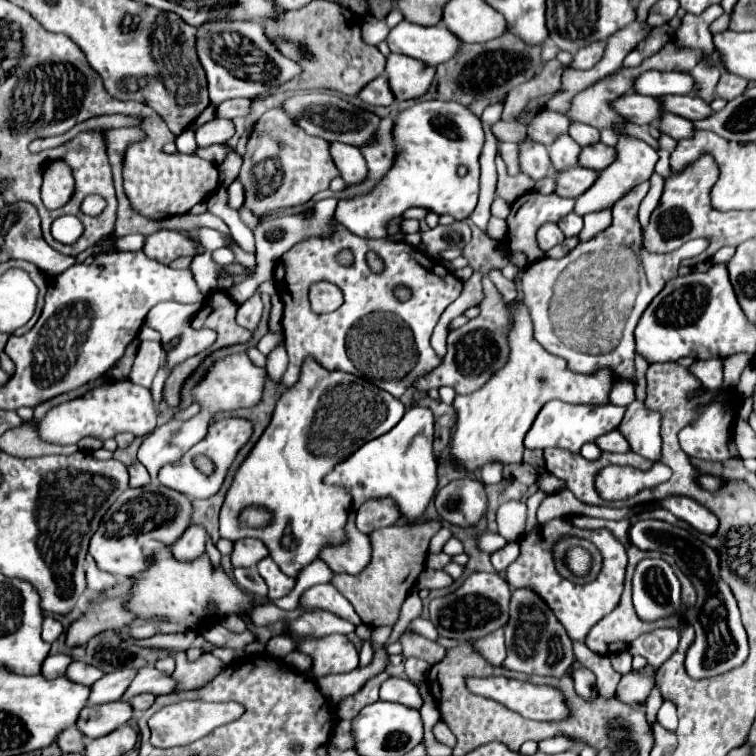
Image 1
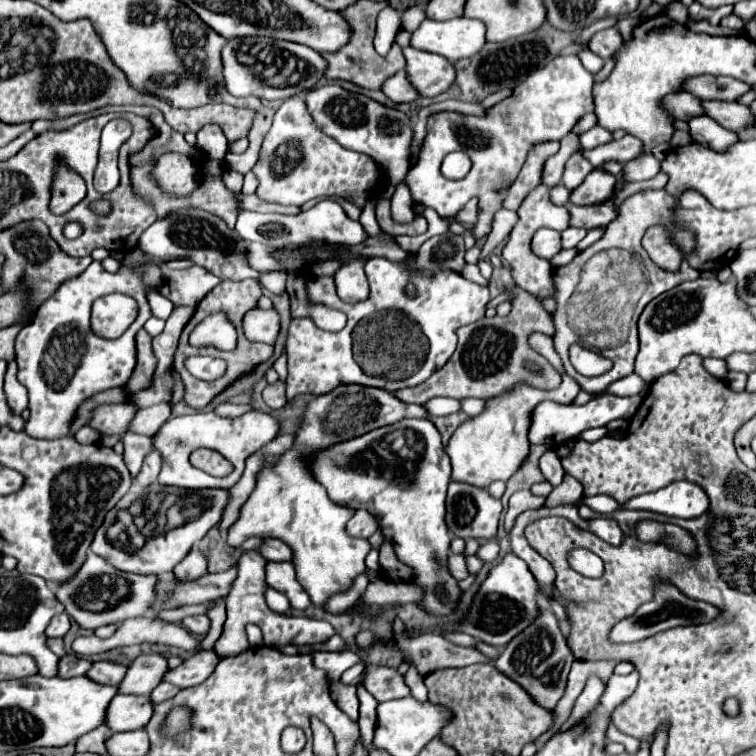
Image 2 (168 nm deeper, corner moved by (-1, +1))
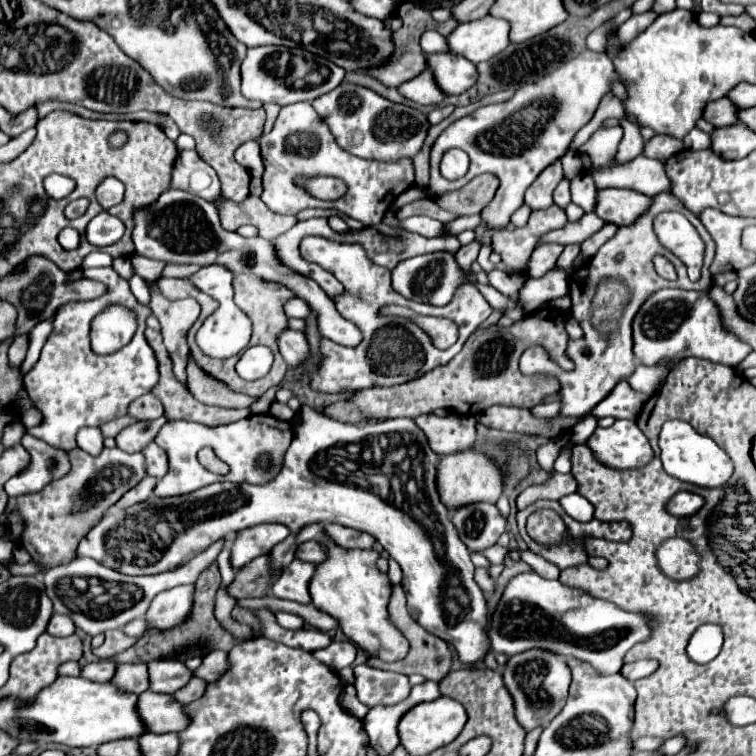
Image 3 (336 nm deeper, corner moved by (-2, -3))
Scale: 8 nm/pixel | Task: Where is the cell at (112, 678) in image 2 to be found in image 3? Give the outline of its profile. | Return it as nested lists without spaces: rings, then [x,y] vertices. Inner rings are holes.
[[[118,664],[118,672],[114,672],[114,680],[110,682],[124,692],[142,694],[148,690],[148,668],[146,664]]]

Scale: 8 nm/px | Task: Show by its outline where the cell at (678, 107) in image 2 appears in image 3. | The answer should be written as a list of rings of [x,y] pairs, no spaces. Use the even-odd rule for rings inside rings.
[[[722,98],[722,100],[714,100],[714,102],[706,104],[702,110],[702,118],[706,122],[710,122],[712,126],[730,126],[730,124],[738,122],[736,112],[738,112],[738,108],[728,98]]]

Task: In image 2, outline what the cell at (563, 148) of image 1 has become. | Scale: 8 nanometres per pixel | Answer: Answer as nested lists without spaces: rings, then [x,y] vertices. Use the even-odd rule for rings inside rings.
[[[575,152],[567,164],[565,164],[565,174],[563,174],[563,186],[567,190],[575,190],[583,180],[585,176],[593,170],[593,166],[581,156],[581,152]]]

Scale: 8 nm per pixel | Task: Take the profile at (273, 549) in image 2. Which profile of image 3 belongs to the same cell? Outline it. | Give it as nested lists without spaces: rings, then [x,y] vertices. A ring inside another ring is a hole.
[[[310,540],[310,542],[302,542],[302,544],[298,546],[296,558],[318,564],[318,562],[324,560],[324,552],[322,552],[322,546],[318,544],[318,540]]]

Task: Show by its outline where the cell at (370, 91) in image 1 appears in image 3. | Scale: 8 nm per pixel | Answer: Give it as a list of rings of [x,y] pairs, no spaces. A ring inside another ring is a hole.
[[[426,68],[426,72],[420,72],[418,78],[408,80],[406,84],[400,84],[398,92],[404,98],[408,98],[408,100],[412,100],[416,104],[432,104],[432,106],[436,106],[436,104],[440,104],[444,100],[444,94],[436,86],[434,76],[428,72],[428,68]]]

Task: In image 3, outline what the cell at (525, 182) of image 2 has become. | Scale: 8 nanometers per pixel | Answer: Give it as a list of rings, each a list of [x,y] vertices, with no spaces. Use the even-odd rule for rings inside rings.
[[[556,160],[554,164],[546,166],[542,174],[538,174],[534,184],[530,184],[530,188],[524,194],[524,204],[528,204],[532,210],[548,208],[552,204],[552,192],[560,180],[562,180],[562,166]]]

